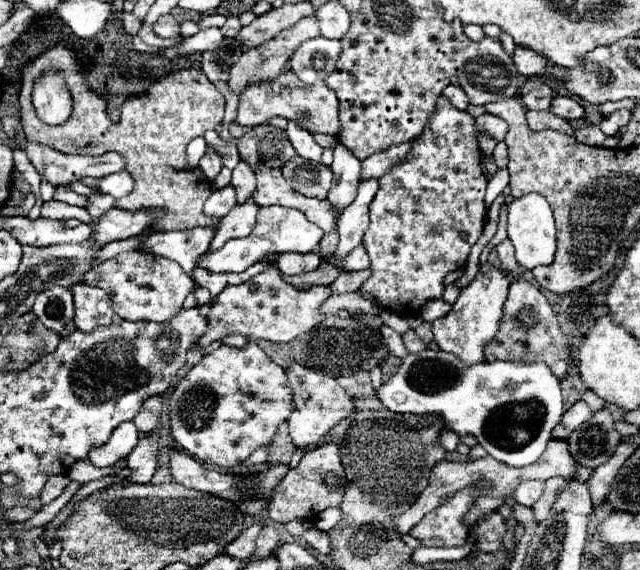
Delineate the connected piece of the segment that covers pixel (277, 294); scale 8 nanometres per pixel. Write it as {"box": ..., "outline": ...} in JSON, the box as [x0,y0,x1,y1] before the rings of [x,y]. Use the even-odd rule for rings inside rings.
{"box":[195,266,329,348],"outline":[[[271,266],[269,270],[249,278],[239,286],[227,286],[217,296],[207,314],[207,330],[195,346],[203,348],[227,334],[245,334],[249,338],[261,338],[269,342],[291,342],[299,334],[311,332],[321,324],[325,316],[319,312],[319,308],[329,296],[329,286],[311,286],[307,290],[299,290],[281,278],[279,268]]]}

